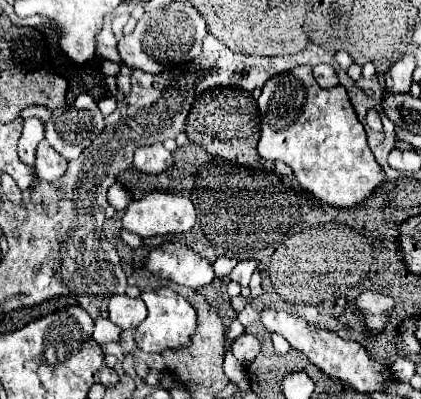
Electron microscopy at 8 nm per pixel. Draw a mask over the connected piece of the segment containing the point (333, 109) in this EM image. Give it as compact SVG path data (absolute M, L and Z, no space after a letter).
M309 64L269 78L257 104L261 112L259 156L287 162L299 184L319 202L351 208L371 198L385 182L385 172L367 146L363 124L357 120L345 88L341 84L321 88Z

